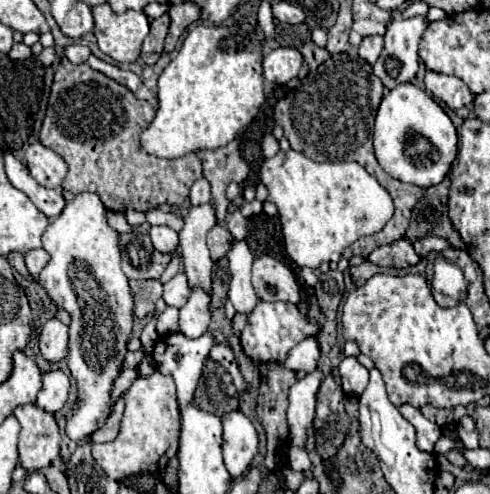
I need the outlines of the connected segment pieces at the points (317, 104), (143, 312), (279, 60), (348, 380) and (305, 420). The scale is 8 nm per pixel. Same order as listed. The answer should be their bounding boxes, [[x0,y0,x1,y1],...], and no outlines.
[[274,54,424,260],[130,280,162,318],[264,48,302,84],[338,358,368,396],[288,370,320,448]]

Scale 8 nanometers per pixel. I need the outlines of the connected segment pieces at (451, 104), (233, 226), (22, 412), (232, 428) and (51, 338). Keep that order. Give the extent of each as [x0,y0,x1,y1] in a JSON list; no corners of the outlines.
[[424,70,474,110],[226,210,246,240],[14,404,60,472],[222,412,258,478],[40,318,68,360]]

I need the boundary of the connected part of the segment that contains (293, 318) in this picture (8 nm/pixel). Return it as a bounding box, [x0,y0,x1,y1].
[240,302,318,364]

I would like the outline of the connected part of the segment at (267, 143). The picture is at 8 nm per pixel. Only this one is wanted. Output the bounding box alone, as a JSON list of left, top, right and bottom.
[262,134,280,158]

